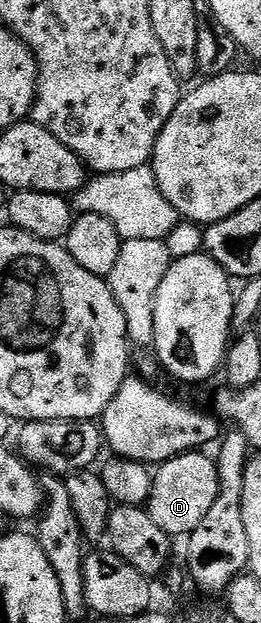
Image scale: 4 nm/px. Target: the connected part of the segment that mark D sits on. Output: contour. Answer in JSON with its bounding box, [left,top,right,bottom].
[145,452,219,536]

